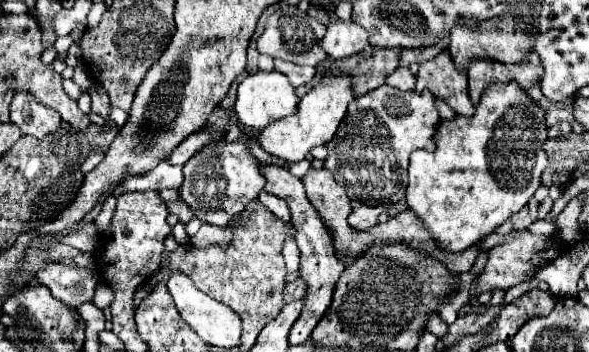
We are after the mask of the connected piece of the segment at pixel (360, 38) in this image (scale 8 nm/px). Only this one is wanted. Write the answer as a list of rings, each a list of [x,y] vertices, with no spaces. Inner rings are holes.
[[[333,20],[327,24],[325,38],[321,40],[321,48],[331,58],[347,58],[355,52],[367,48],[367,30],[353,20]]]

